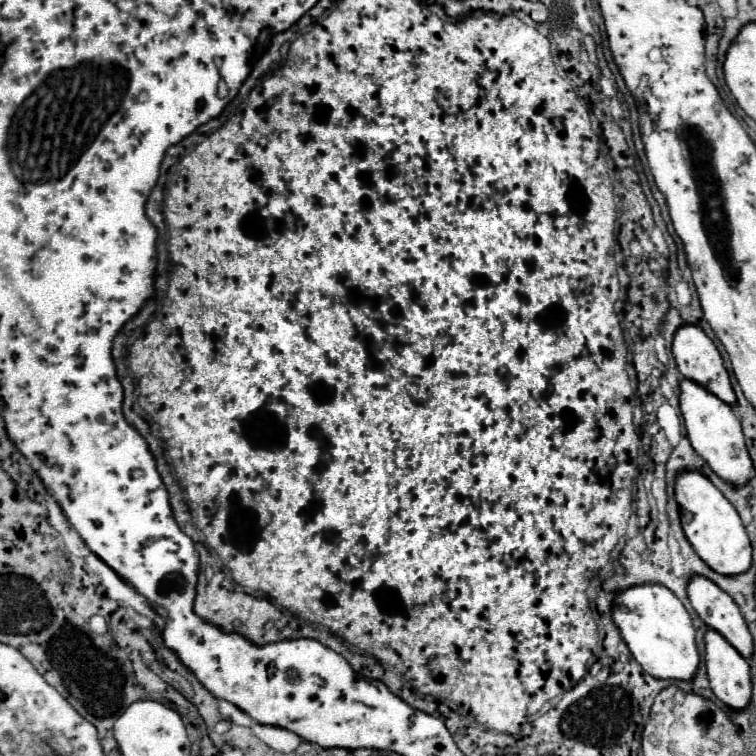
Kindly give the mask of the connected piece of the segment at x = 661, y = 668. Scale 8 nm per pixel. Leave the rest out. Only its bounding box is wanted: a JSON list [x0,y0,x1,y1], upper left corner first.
[612,585,700,679]

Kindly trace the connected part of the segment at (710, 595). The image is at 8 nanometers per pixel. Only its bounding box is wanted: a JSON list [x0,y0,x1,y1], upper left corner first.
[688,575,752,659]

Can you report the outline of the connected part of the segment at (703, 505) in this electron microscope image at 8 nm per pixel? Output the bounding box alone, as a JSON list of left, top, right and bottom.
[676,471,752,575]

